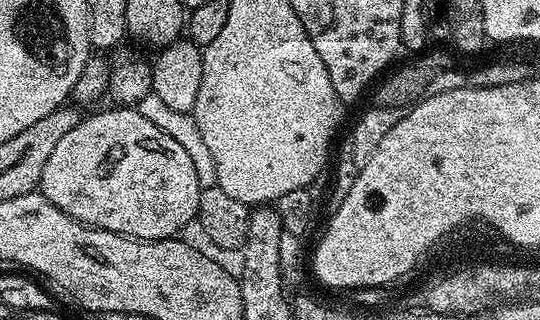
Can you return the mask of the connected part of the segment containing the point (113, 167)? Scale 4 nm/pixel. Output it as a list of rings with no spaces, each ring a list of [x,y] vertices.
[[[113,108],[117,110],[101,110],[98,114],[82,117],[79,124],[75,124],[75,128],[71,128],[71,132],[67,132],[67,136],[63,136],[63,140],[59,140],[59,144],[55,144],[51,156],[47,159],[47,168],[43,168],[43,176],[41,177],[40,193],[45,195],[45,199],[51,204],[55,204],[55,208],[63,211],[68,218],[74,218],[75,221],[81,222],[84,226],[92,226],[94,230],[106,230],[107,232],[115,232],[121,234],[125,238],[142,238],[144,242],[157,242],[161,238],[171,238],[180,235],[181,229],[190,221],[191,223],[197,217],[197,209],[199,208],[199,196],[202,189],[199,186],[198,177],[195,176],[194,165],[187,154],[186,149],[178,143],[178,141],[167,136],[159,128],[151,124],[146,117],[141,116],[135,108]]]

